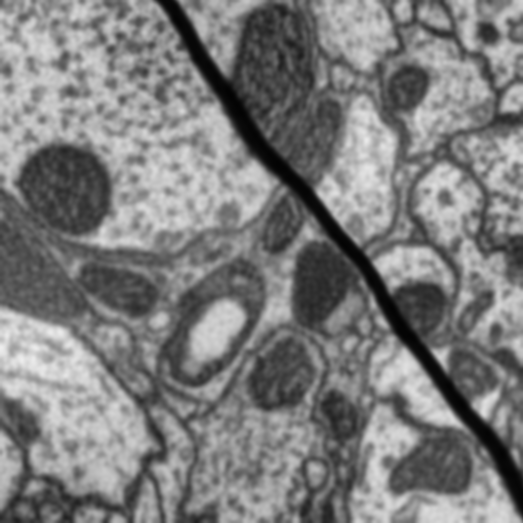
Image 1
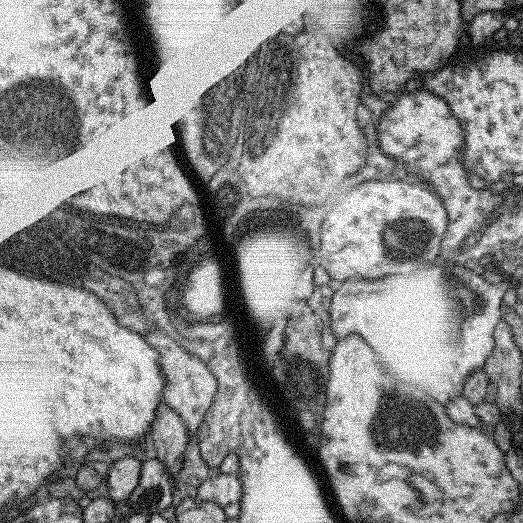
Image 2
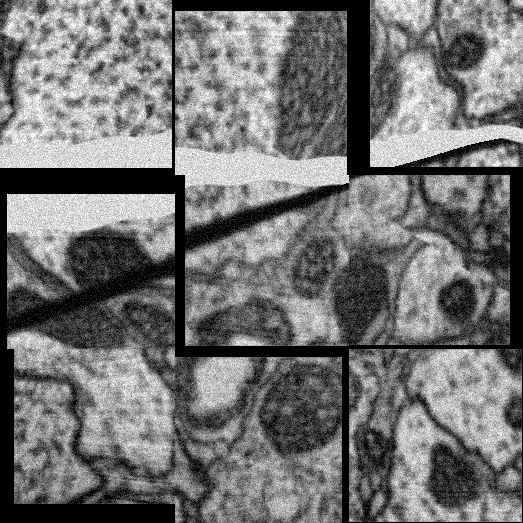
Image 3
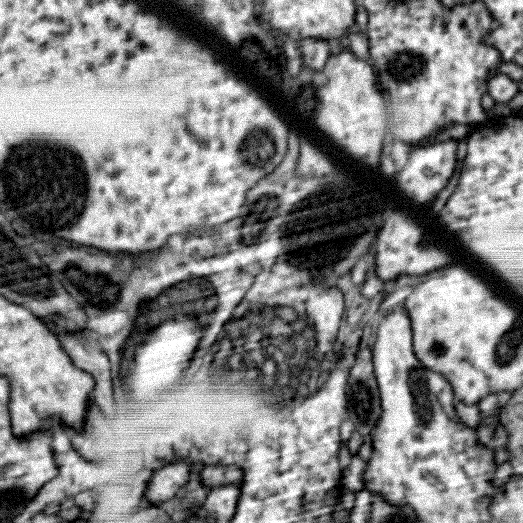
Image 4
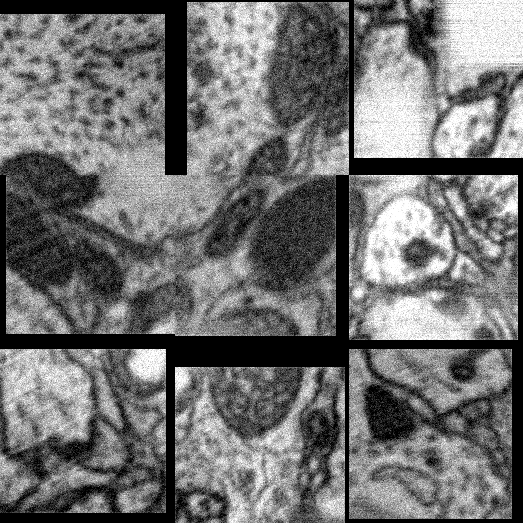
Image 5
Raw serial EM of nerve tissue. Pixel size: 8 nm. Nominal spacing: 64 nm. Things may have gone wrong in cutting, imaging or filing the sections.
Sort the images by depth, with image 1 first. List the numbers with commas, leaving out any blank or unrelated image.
1, 2, 3, 5, 4

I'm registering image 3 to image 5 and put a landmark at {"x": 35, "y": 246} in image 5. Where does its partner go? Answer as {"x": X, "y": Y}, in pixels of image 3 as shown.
{"x": 83, "y": 323}

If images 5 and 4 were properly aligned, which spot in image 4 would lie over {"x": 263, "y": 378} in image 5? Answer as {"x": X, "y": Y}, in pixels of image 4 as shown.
{"x": 272, "y": 353}

